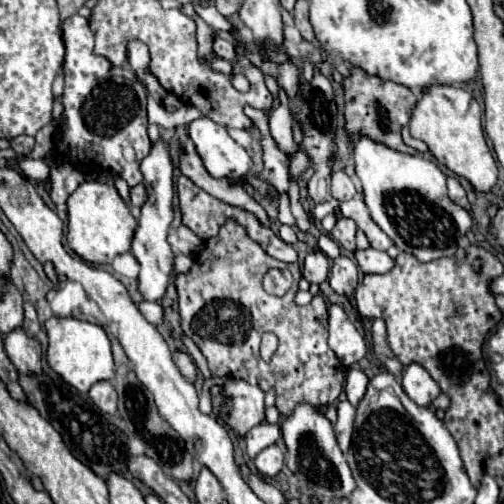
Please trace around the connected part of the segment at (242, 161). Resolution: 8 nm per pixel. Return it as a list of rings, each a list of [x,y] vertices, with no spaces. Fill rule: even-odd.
[[[199,118],[199,120],[193,120],[189,124],[189,138],[193,140],[195,148],[197,148],[197,154],[201,156],[207,172],[213,176],[213,178],[227,178],[227,180],[239,180],[243,178],[247,172],[249,172],[249,166],[253,164],[251,162],[251,156],[247,154],[247,150],[243,146],[239,146],[229,134],[227,134],[227,128],[221,126],[221,124],[215,124],[211,118]]]

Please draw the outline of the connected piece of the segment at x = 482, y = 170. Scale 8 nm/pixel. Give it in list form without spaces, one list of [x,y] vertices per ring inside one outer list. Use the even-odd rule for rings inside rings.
[[[445,84],[427,86],[427,92],[421,94],[413,108],[409,128],[413,138],[423,140],[441,164],[445,164],[453,174],[467,178],[475,190],[489,192],[495,186],[497,164],[489,154],[489,146],[485,144],[481,108],[467,90]]]

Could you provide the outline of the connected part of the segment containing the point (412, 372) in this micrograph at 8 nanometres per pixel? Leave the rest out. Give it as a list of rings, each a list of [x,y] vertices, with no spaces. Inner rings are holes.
[[[409,364],[403,372],[403,390],[407,392],[407,396],[417,404],[417,406],[425,406],[429,408],[431,402],[439,396],[439,386],[435,384],[435,380],[427,374],[427,370],[423,370],[423,366],[419,364]]]

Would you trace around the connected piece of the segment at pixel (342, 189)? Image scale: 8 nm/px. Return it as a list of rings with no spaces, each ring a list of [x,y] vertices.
[[[337,170],[333,172],[333,182],[331,182],[331,194],[335,200],[343,202],[343,200],[351,200],[355,196],[355,184],[353,180],[343,172],[343,170]]]

